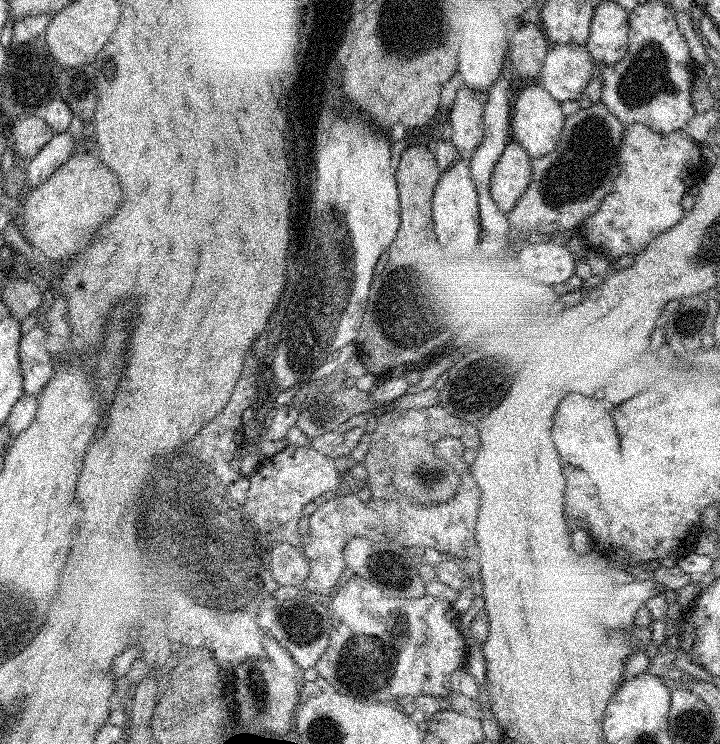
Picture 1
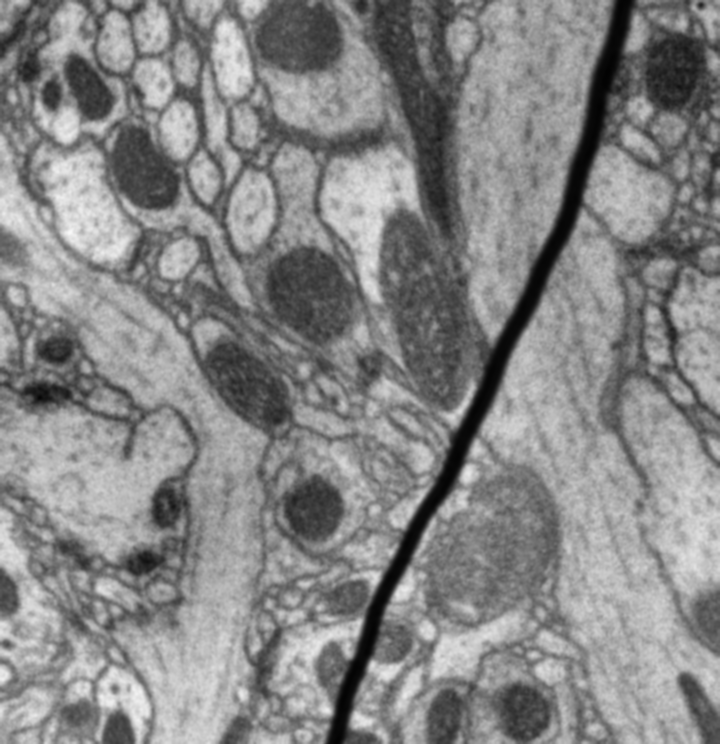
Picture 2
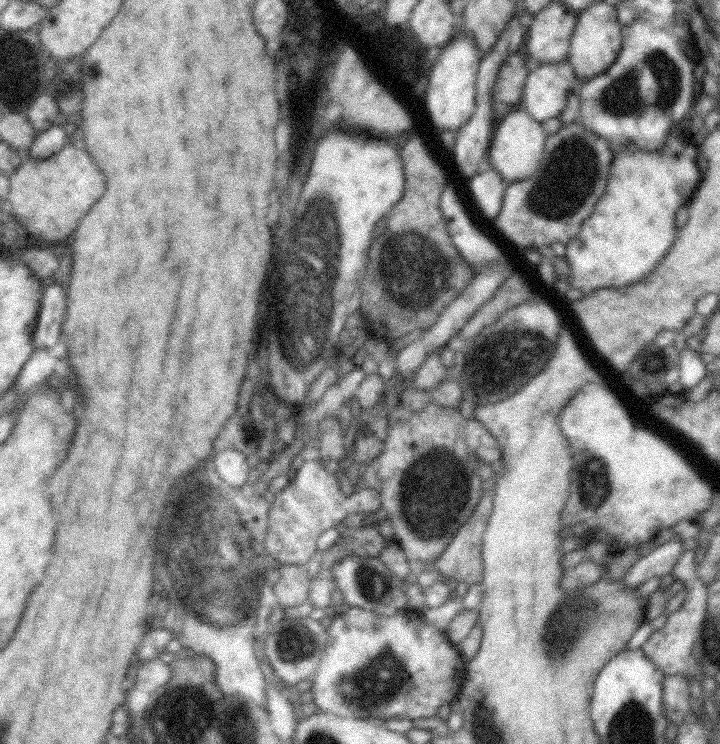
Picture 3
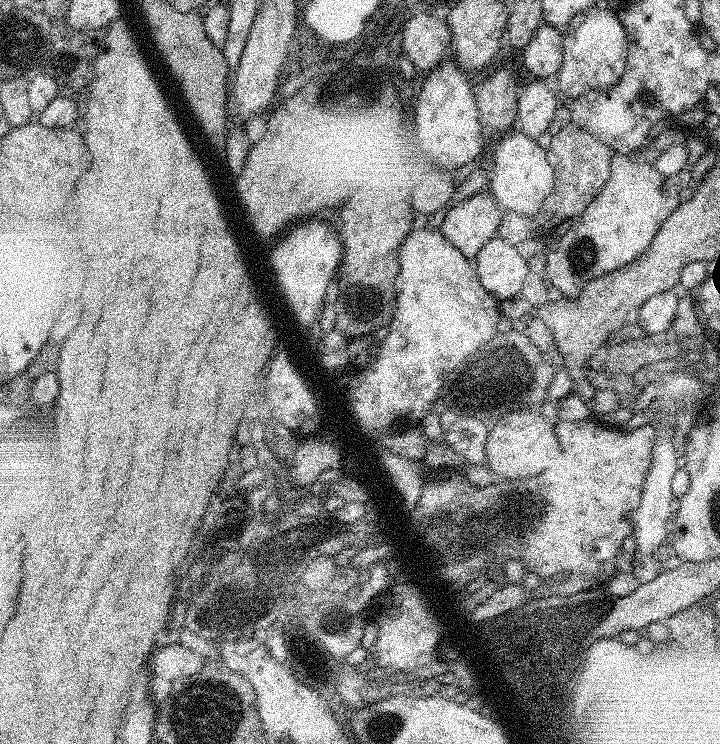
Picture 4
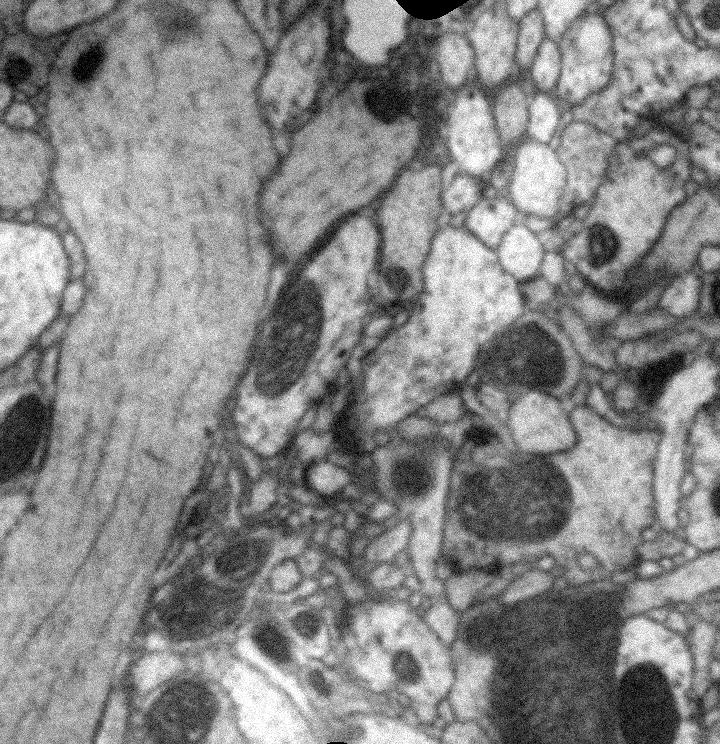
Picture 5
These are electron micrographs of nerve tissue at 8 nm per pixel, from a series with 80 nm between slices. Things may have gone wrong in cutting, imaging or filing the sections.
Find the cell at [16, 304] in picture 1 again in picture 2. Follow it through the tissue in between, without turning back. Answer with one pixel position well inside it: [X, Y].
[658, 274]

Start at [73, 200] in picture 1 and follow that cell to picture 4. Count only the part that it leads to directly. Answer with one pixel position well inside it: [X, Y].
[36, 170]

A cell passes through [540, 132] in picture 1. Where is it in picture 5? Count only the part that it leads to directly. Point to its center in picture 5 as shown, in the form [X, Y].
[540, 179]

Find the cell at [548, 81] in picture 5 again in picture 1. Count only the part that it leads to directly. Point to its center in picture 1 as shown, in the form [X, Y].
[567, 18]

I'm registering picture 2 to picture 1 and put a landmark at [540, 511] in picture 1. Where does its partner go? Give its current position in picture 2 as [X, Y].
[203, 531]

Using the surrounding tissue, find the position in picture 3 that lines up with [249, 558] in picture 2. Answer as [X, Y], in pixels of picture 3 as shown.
[500, 546]

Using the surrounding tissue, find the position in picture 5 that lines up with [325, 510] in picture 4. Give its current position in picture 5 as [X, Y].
[289, 521]

